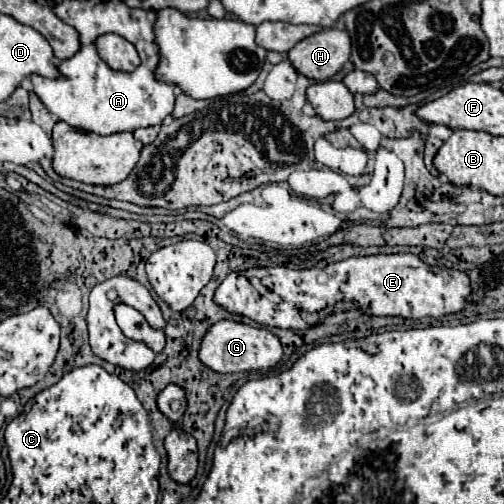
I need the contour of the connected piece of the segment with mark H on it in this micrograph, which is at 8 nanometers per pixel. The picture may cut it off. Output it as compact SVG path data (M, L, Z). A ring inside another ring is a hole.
M331 27L299 41L287 57L305 77L327 81L349 61L349 55L351 39L347 31Z

